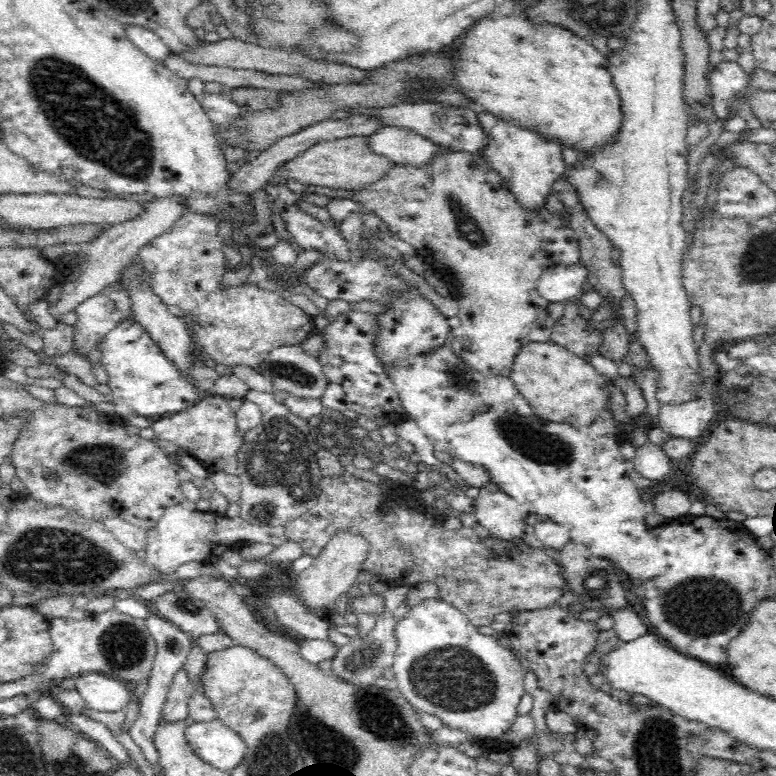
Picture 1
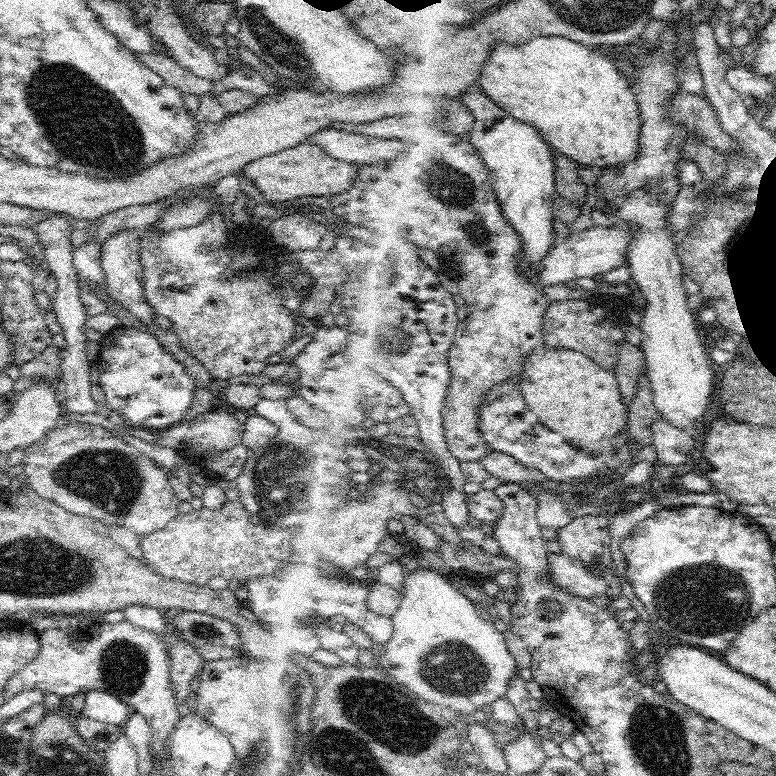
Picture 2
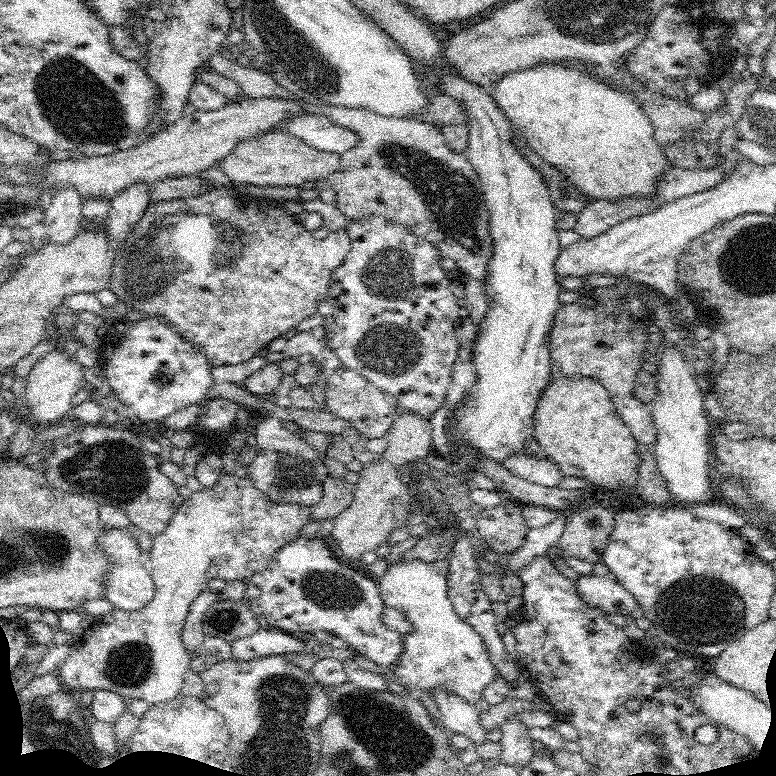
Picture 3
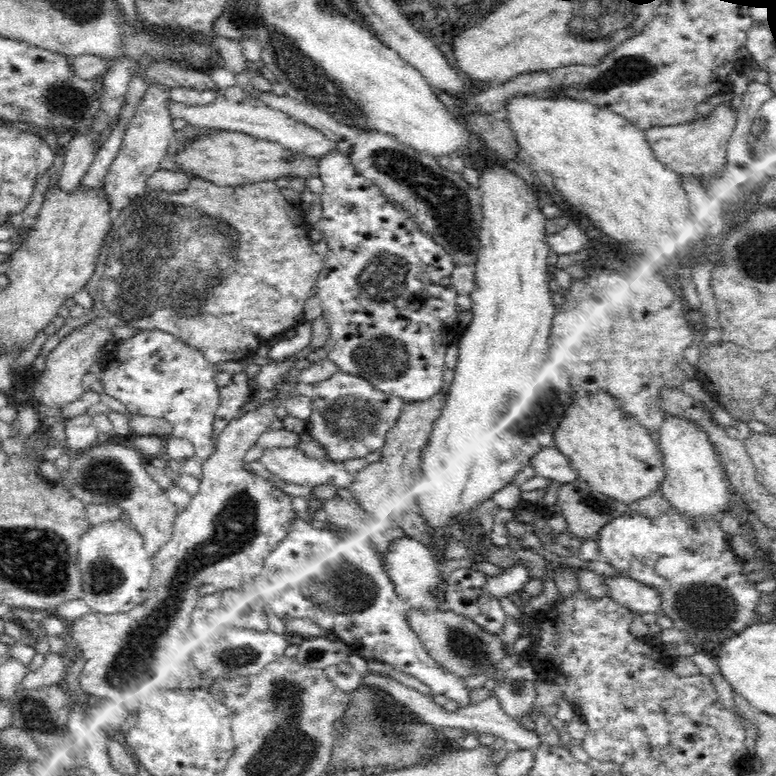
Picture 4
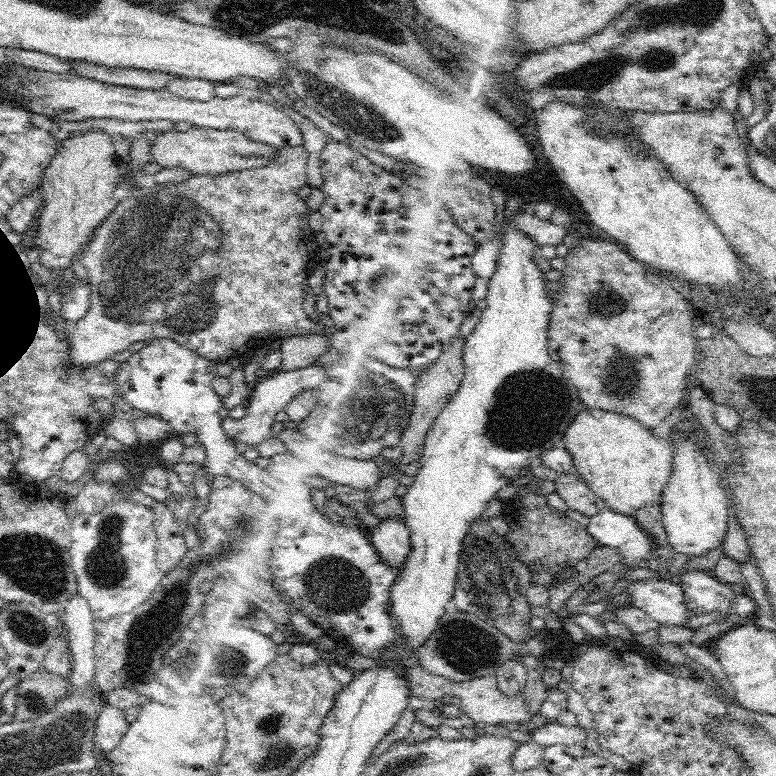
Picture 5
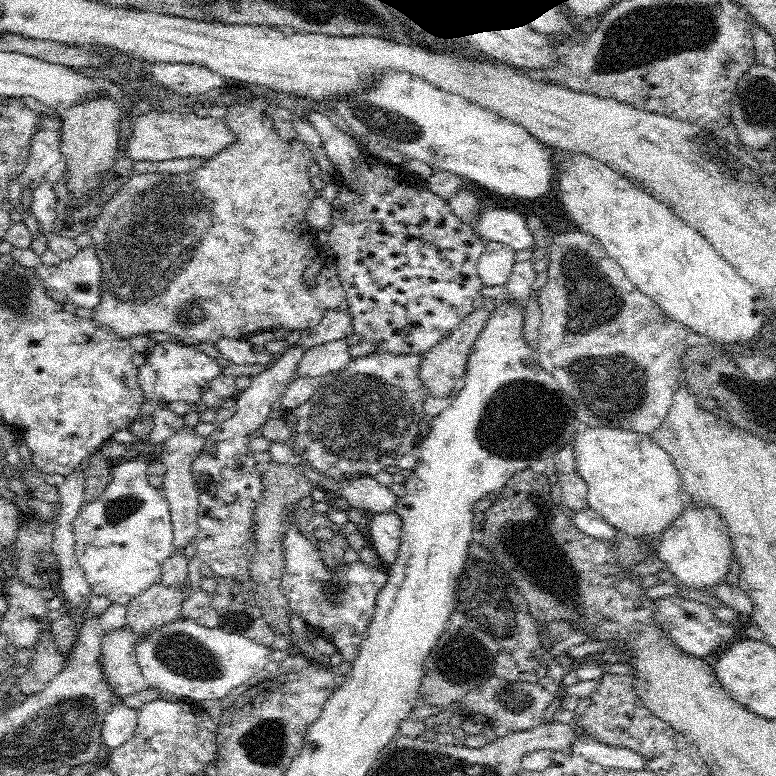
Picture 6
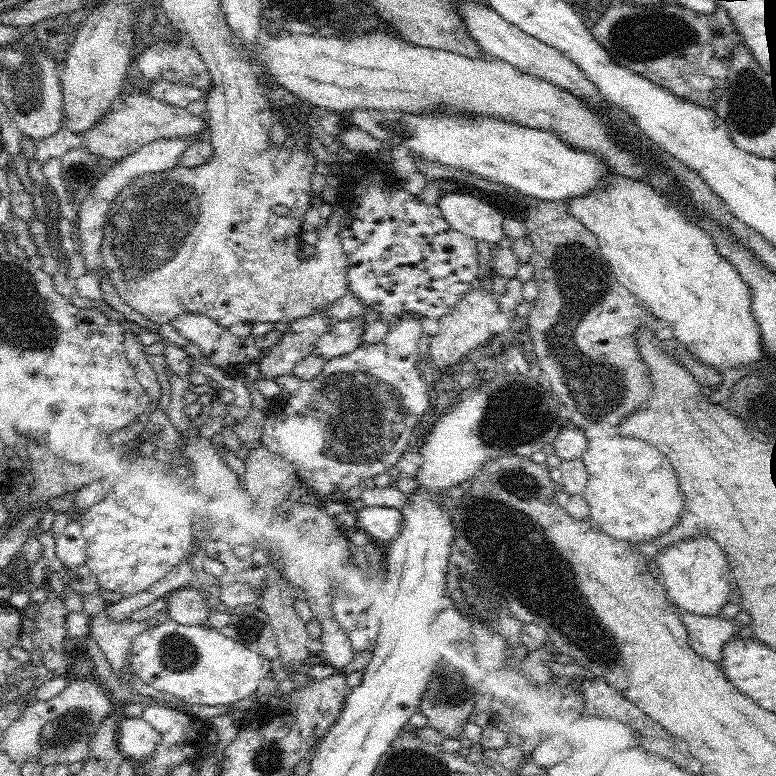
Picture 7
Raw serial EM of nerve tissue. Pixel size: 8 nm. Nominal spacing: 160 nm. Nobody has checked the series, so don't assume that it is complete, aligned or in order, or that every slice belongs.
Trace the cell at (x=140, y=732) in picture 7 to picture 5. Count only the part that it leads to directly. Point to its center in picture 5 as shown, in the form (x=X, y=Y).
(x=111, y=726)

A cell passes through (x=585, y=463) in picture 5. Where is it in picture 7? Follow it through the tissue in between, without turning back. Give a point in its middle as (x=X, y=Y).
(x=633, y=492)

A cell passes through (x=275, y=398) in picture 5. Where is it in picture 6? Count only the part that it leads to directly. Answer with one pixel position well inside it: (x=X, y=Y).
(x=323, y=360)

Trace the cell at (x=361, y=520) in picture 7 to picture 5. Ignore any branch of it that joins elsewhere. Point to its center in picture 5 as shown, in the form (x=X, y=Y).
(x=391, y=539)

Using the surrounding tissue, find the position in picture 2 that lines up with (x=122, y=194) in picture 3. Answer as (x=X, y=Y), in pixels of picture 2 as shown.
(x=120, y=203)

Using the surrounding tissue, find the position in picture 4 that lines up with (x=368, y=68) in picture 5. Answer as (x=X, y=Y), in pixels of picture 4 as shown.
(x=365, y=66)

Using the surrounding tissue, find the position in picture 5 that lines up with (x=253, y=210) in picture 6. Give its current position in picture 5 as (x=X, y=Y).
(x=250, y=217)

